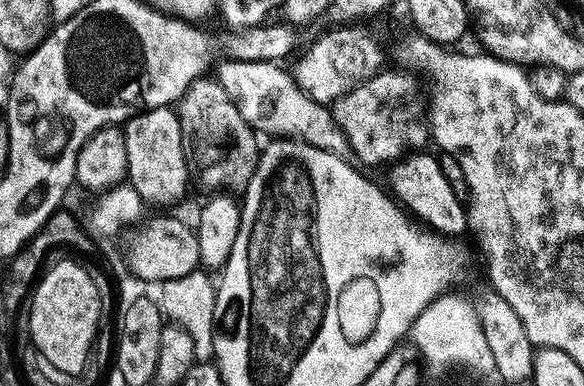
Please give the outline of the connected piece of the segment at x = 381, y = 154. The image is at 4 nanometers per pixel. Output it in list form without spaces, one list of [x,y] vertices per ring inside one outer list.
[[[388,69],[374,74],[331,105],[334,121],[347,137],[360,164],[397,163],[410,153],[424,150],[428,146],[425,144],[431,141],[427,97],[421,94],[416,75]]]

